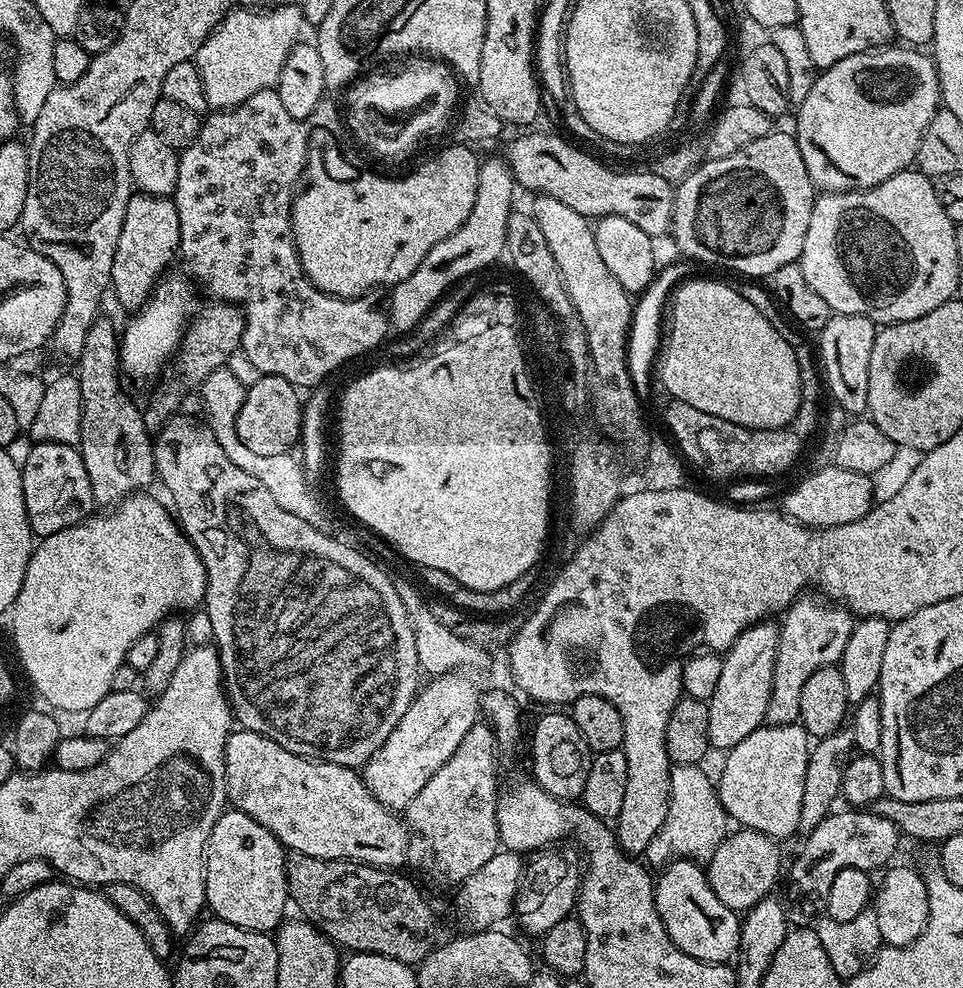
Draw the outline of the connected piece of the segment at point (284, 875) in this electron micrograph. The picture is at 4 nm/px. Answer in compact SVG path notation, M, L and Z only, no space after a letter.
M225 810L208 835L208 845L204 847L204 881L206 882L206 908L215 919L225 920L239 928L251 932L267 932L280 927L285 919L284 907L289 907L288 869L286 849L266 826L254 822L239 810Z

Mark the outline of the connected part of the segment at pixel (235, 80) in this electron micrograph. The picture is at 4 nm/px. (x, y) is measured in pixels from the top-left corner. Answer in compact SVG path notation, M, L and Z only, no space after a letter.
M295 3L265 12L251 12L243 6L229 12L194 57L194 63L200 67L209 109L232 108L262 89L272 88L280 79L290 50L301 39L300 28L304 27L304 16Z

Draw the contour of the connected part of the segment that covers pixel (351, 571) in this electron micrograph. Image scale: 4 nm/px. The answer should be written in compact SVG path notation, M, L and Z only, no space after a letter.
M183 414L173 416L154 438L153 462L159 482L161 480L165 490L172 495L171 507L175 519L204 563L206 590L202 604L203 607L208 607L208 624L216 639L214 647L220 654L220 674L224 677L224 691L228 693L228 707L232 710L235 723L243 731L257 732L278 742L278 746L290 750L290 754L306 756L309 760L325 764L359 769L384 745L386 738L390 738L390 730L398 726L402 714L406 714L406 710L412 705L418 691L416 679L422 676L414 630L410 626L406 606L402 606L396 584L388 581L387 574L374 561L367 560L358 549L327 536L324 528L315 528L310 522L302 522L302 518L290 514L290 510L282 510L282 506L274 502L274 494L270 494L270 490L266 490L266 486L262 486L262 482L258 482L254 474L246 474L246 470L234 466L234 462L226 458L226 450L218 446L218 438L214 438L203 419L191 420Z

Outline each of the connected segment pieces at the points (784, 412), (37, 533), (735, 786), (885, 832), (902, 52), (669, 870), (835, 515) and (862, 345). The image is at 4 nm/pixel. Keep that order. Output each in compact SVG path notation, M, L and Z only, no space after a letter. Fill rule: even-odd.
M692 278L681 283L670 301L670 327L666 332L666 343L658 356L659 383L660 380L664 383L665 390L669 392L667 395L671 399L686 402L689 406L695 406L698 410L703 410L705 414L714 414L714 418L726 418L726 422L734 422L738 426L754 428L758 432L771 432L773 428L786 426L795 418L800 405L798 358L794 358L794 350L790 346L790 342L786 342L786 338L782 338L782 334L769 322L766 314L762 314L762 310L758 310L758 306L746 302L746 298L742 298L742 294L735 287L731 288L728 284L719 284L716 280L696 279Z
M42 441L33 443L32 449L25 454L20 464L22 478L22 494L26 506L26 518L32 527L33 537L43 538L50 534L58 534L58 530L66 530L75 524L81 524L87 516L93 515L94 501L90 484L90 477L86 472L79 447L74 444L63 444L56 441Z
M768 724L756 728L738 746L727 749L724 760L724 769L718 776L718 791L720 801L729 817L737 820L740 828L751 828L753 832L761 832L771 836L777 842L783 842L787 836L797 835L802 814L802 786L806 778L808 753L810 751L810 737L804 725Z
M871 810L848 811L852 812L833 811L822 822L818 822L818 826L814 826L814 830L803 837L804 845L801 846L792 869L789 872L787 869L786 911L793 925L811 925L825 911L830 886L840 870L856 867L871 873L872 868L883 869L892 860L891 856L895 854L900 840L902 841L902 834L894 826L894 822L875 816Z
M881 46L870 52L850 54L850 58L842 58L838 62L834 62L834 66L823 69L817 75L814 87L810 89L810 94L806 94L804 101L795 109L796 128L794 127L794 135L798 142L798 150L802 150L802 162L806 162L806 174L810 174L813 188L819 190L821 193L851 192L853 190L873 188L882 182L886 182L886 178L890 178L894 174L913 167L916 152L920 148L920 139L924 136L926 126L930 126L930 122L934 118L937 108L941 107L938 74L936 73L936 67L934 66L931 55L924 53L923 56L920 53L923 51L917 50L912 46L892 47Z
M676 858L655 881L656 909L666 934L686 954L711 964L728 964L740 941L741 917L731 912L708 885L708 874L695 859ZM661 875L661 876L660 876Z
M835 466L816 468L805 480L800 480L784 496L783 511L799 524L810 528L829 528L858 522L874 506L872 476Z
M833 314L818 333L818 364L822 369L827 395L829 392L834 404L849 414L864 414L868 411L870 350L874 350L877 331L876 323L862 314Z

